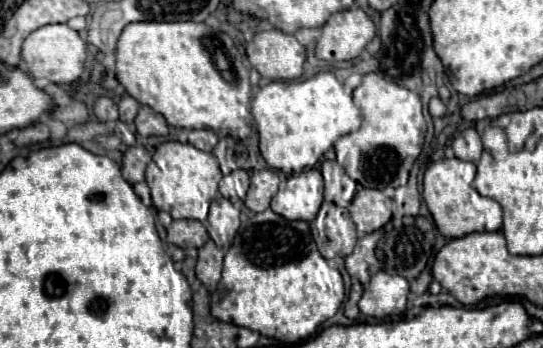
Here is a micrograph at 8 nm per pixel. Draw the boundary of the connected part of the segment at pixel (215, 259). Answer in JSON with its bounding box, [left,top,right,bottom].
[197,241,223,293]

